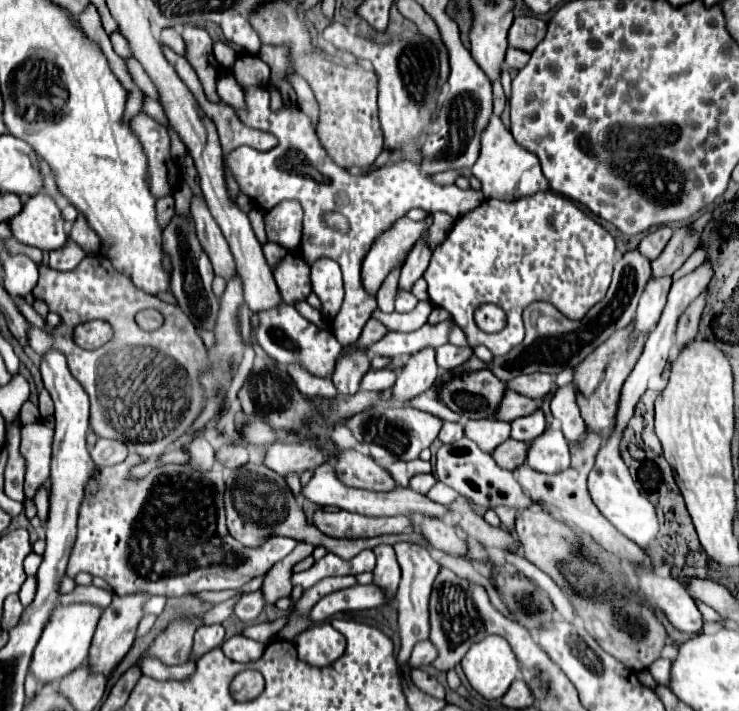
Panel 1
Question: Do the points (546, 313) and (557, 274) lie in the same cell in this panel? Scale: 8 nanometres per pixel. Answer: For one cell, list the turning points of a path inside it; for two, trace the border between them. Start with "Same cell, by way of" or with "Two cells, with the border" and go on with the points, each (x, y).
Two cells, with the border (524, 312), (532, 302), (546, 301), (553, 304), (570, 320), (581, 320), (606, 295), (612, 281), (616, 260)

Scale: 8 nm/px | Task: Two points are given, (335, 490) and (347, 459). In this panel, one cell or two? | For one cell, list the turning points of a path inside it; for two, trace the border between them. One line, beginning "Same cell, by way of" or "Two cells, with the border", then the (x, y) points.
Two cells, with the border (334, 464), (339, 479), (343, 481), (344, 484), (347, 484), (352, 488), (369, 490), (372, 492), (389, 492), (397, 488), (397, 486)

